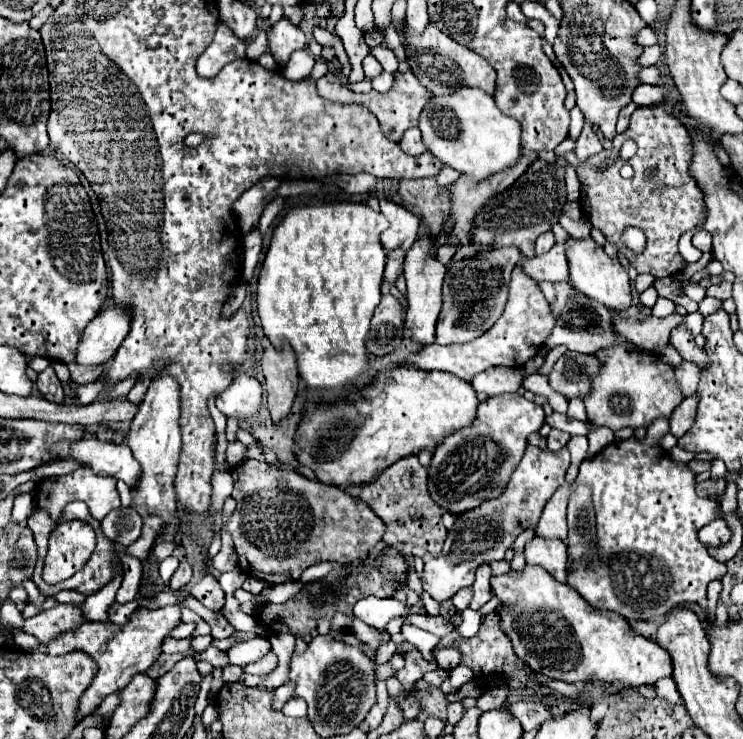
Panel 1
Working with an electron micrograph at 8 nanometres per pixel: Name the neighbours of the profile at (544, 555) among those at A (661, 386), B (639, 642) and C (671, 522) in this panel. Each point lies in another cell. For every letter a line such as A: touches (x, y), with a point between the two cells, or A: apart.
A: apart
B: touches (547, 572)
C: touches (567, 571)

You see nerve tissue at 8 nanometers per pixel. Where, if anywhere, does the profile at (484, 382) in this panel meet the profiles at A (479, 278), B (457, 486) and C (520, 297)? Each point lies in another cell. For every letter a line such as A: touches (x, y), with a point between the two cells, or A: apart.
A: apart
B: touches (503, 392)
C: touches (493, 367)

